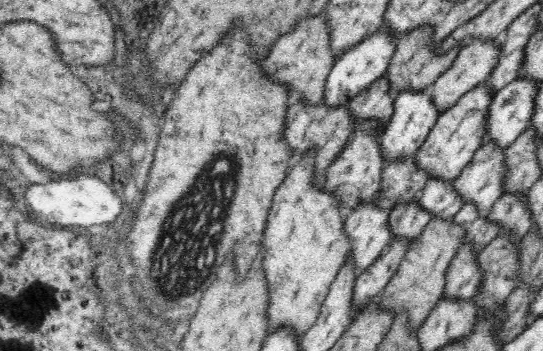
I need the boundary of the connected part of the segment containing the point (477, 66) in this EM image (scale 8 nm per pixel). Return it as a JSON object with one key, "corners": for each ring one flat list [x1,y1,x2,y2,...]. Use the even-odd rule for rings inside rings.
{"corners":[[504,35,502,37,490,37,490,39,488,37,472,37,472,41,466,47,460,49,460,53,456,55,456,59,448,67,448,71,444,71,442,75,438,75,436,81,426,87,426,93,432,95,434,105,438,107,440,115,446,113,450,107,454,107,456,101,464,93,468,93,470,89,474,89,478,83,490,79,494,67,500,61,500,55,502,55,502,41,504,41]]}

